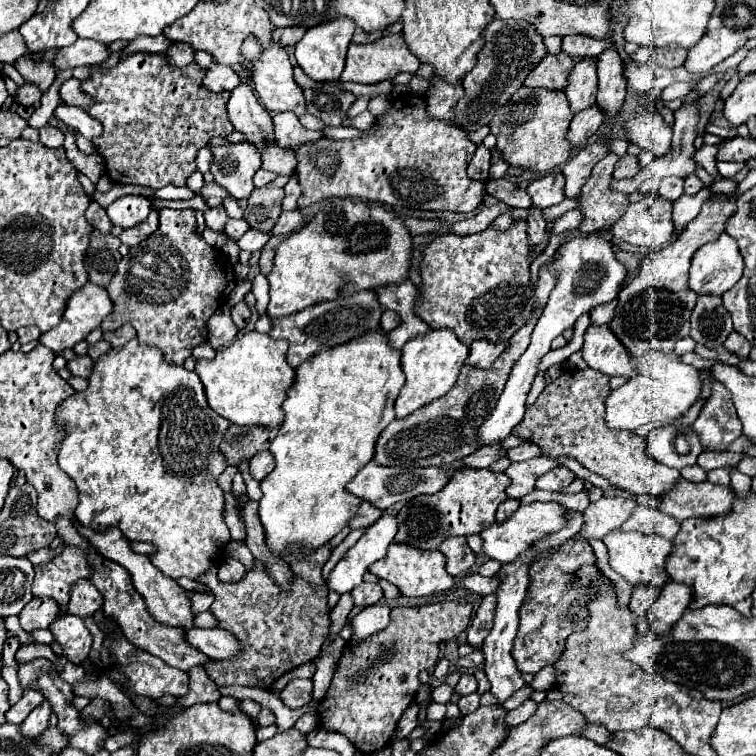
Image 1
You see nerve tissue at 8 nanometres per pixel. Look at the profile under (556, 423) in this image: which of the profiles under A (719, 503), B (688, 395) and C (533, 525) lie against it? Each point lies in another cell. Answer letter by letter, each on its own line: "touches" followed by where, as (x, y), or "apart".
A: touches (668, 490)
B: touches (604, 417)
C: apart

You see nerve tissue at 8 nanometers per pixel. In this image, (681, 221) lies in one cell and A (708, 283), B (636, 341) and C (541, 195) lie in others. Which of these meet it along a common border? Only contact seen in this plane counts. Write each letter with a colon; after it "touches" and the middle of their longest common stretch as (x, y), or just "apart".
A: apart
B: touches (696, 215)
C: apart

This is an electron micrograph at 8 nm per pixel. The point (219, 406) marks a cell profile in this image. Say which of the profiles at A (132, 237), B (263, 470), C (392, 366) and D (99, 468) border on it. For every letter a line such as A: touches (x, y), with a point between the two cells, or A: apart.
A: apart
B: apart
C: touches (286, 397)
D: touches (208, 401)

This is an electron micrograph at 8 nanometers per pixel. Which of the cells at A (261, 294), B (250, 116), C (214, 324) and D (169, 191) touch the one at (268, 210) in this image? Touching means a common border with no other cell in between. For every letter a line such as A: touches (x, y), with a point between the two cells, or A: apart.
A: apart
B: apart
C: apart
D: apart

